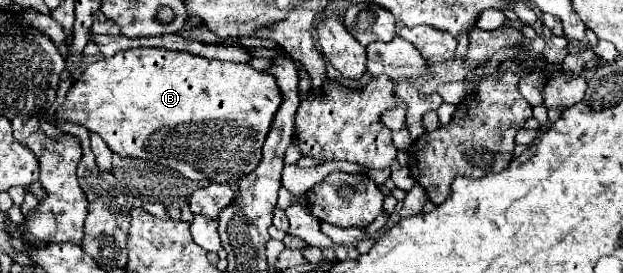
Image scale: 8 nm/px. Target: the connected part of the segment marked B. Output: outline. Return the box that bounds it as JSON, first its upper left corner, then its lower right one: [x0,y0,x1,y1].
[56,48,282,208]

